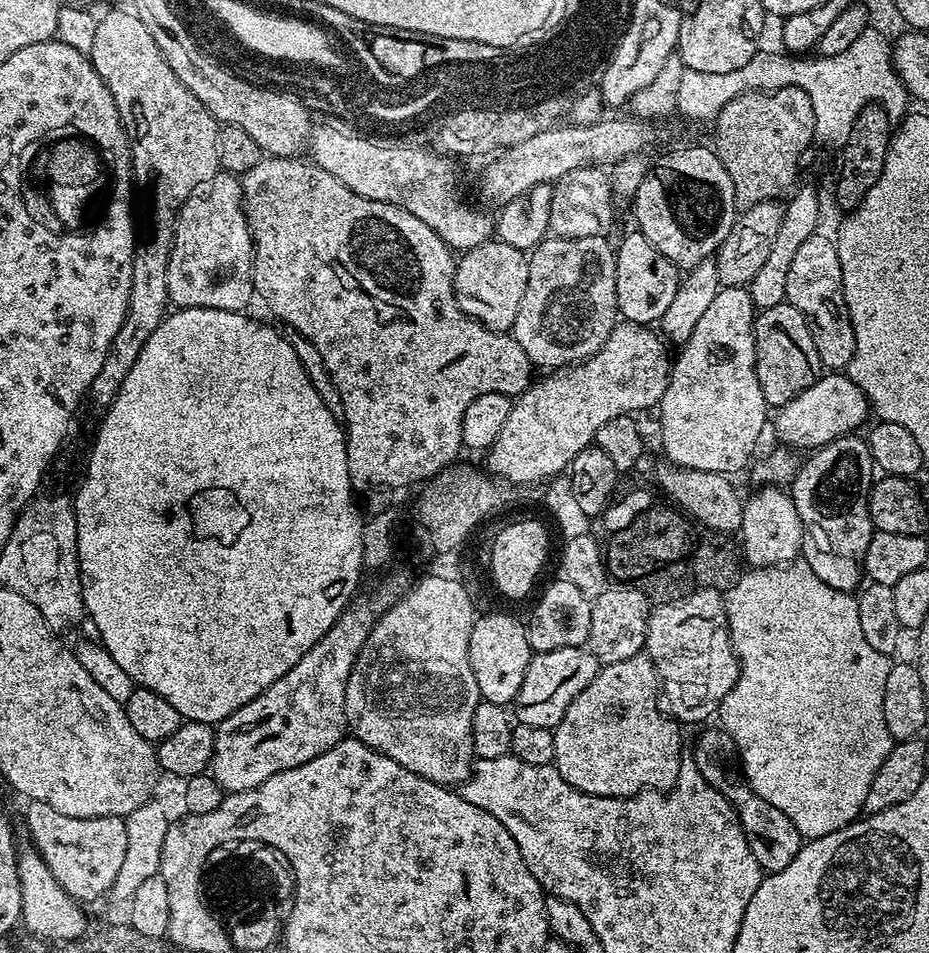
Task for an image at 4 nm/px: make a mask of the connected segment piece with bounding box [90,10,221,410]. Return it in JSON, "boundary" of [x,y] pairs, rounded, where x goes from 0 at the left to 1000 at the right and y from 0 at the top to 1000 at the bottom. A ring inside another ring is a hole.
{"boundary":[[[119,10],[112,15],[104,20],[97,62],[118,99],[123,99],[129,127],[142,153],[142,188],[149,203],[149,226],[144,231],[146,274],[142,277],[138,332],[97,408],[97,420],[99,416],[108,430],[123,422],[131,401],[136,401],[136,392],[140,392],[144,380],[149,380],[153,363],[157,363],[161,350],[170,346],[182,326],[179,288],[194,217],[217,191],[226,191],[226,187],[238,179],[235,127],[196,86],[192,86],[192,78],[183,73],[183,65],[179,65],[177,51],[165,40],[163,28],[149,19],[124,16]]]}

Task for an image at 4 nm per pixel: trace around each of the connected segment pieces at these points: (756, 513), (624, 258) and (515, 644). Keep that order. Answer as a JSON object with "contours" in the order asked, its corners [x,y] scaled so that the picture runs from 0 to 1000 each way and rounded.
{"contours":[[[[818,510],[809,522],[801,525],[799,552],[794,559],[801,566],[799,583],[809,596],[834,596],[851,592],[862,582],[865,574],[865,553],[859,544],[859,531],[851,519],[840,510]]],[[[680,241],[680,244],[668,256],[664,255],[662,262],[664,328],[677,340],[705,341],[713,334],[713,329],[717,329],[726,308],[730,308],[730,300],[734,293],[733,282],[729,281],[726,275],[721,275],[721,271],[717,271],[713,262],[704,262],[704,258],[700,258],[700,254],[687,241]]],[[[525,642],[522,646],[513,645],[508,652],[508,660],[506,661],[506,703],[510,703],[510,716],[515,716],[515,724],[517,725],[518,736],[526,735],[533,739],[550,740],[554,736],[558,724],[562,724],[562,711],[566,711],[566,699],[574,690],[574,682],[568,673],[568,661],[563,654],[560,655],[551,646],[546,646],[543,642]]]]}

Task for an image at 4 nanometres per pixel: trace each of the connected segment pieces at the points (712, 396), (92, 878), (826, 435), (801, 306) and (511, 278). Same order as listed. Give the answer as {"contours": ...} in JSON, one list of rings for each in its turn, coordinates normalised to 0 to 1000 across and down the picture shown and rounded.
{"contours":[[[[776,301],[769,317],[764,317],[764,322],[757,327],[751,342],[747,342],[747,350],[743,350],[741,358],[731,366],[732,375],[727,375],[717,413],[708,425],[710,462],[719,477],[716,478],[718,486],[743,493],[789,497],[805,482],[811,482],[809,473],[822,453],[822,444],[826,441],[828,444],[829,441],[829,425],[822,421],[820,405],[816,405],[814,391],[815,331],[816,324],[812,321],[804,301]]],[[[40,839],[33,841],[29,847],[33,885],[50,909],[54,909],[58,921],[71,934],[71,938],[87,946],[103,946],[107,940],[115,941],[131,912],[131,905],[136,905],[135,857],[75,858],[75,854],[62,854],[58,846],[50,846],[50,842]]],[[[887,392],[876,401],[876,405],[863,409],[863,413],[859,413],[859,418],[839,425],[836,432],[840,432],[836,437],[834,433],[833,437],[835,458],[840,461],[836,463],[854,472],[862,472],[861,470],[877,472],[898,464],[904,458],[918,456],[922,451],[926,451],[926,448],[929,450],[931,448],[930,440],[936,437],[936,425],[932,413],[928,413],[926,406],[914,395],[911,392]]],[[[879,246],[868,250],[868,254],[863,254],[862,260],[859,261],[859,268],[856,269],[855,275],[850,279],[850,288],[846,292],[846,316],[854,319],[874,341],[876,363],[881,367],[884,383],[891,388],[912,387],[913,382],[919,376],[919,367],[921,366],[919,342],[915,338],[915,329],[909,312],[906,279],[902,275],[900,253],[895,247]]],[[[527,251],[503,261],[491,274],[489,306],[493,321],[507,336],[522,340],[534,348],[547,348],[553,334],[558,334],[558,321],[562,321],[562,308],[566,308],[568,269],[545,254]]]]}

